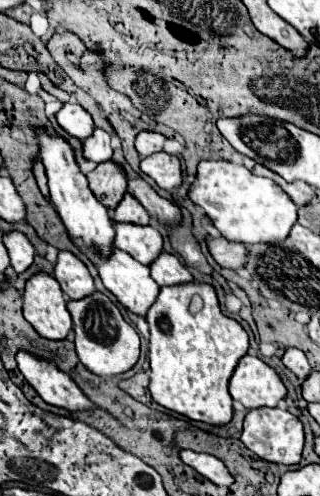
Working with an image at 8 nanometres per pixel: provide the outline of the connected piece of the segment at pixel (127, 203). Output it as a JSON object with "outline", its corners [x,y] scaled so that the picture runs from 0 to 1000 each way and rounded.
{"outline":[[[391,391],[384,403],[372,407],[372,415],[359,419],[359,431],[353,431],[359,444],[372,448],[422,448],[422,452],[466,452],[466,431],[459,423],[422,403],[416,391]]]}

